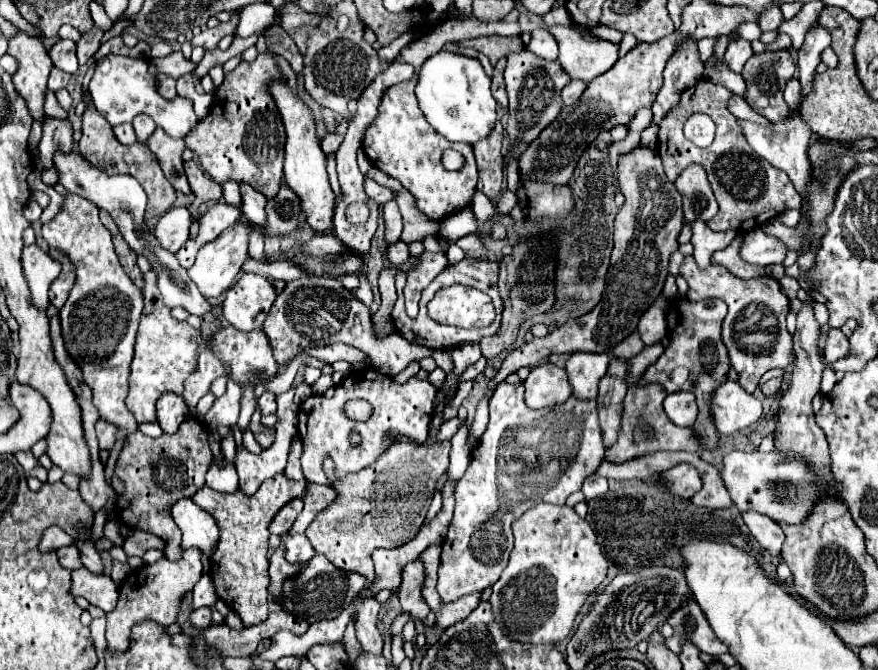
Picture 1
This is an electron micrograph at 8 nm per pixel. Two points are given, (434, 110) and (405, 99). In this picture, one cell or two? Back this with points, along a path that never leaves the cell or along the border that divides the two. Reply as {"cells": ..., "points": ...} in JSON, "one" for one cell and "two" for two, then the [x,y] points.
{"cells":"two","points":[[417,74],[418,84],[415,88],[415,94],[419,108],[425,115],[427,122],[447,140],[472,145]]}

